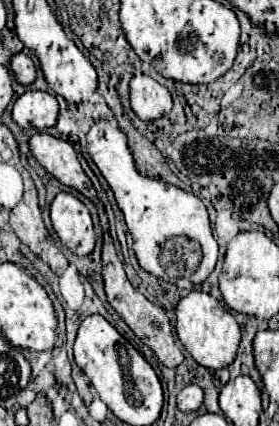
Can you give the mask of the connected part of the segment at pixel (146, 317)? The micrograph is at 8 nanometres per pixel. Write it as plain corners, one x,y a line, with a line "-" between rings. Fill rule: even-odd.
106,231
104,236
104,242
102,247
102,279
104,281
104,291
106,291
106,299
108,303
114,307
114,311
126,321
126,325
154,351
154,355
166,365
166,367
178,367
182,363
182,351
180,347
176,345
174,341
174,335
172,335
172,327
170,327
170,319
166,315
166,311
162,307
158,307
156,303
148,301
142,293
138,293
132,283
128,281
126,273
124,273
124,265
122,261
118,259
116,255
116,249
114,249
114,243
110,239
109,231

